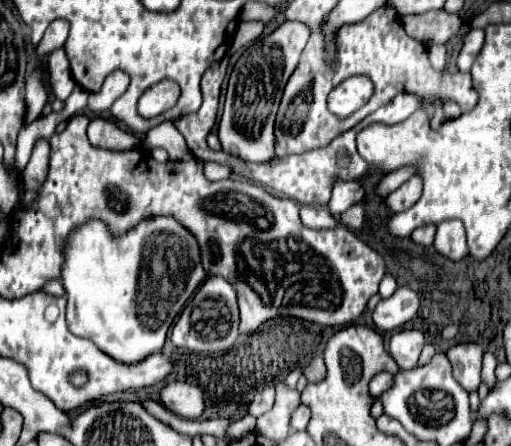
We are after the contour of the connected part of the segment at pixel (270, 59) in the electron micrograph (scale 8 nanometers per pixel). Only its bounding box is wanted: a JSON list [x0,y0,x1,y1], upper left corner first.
[218,22,310,164]

